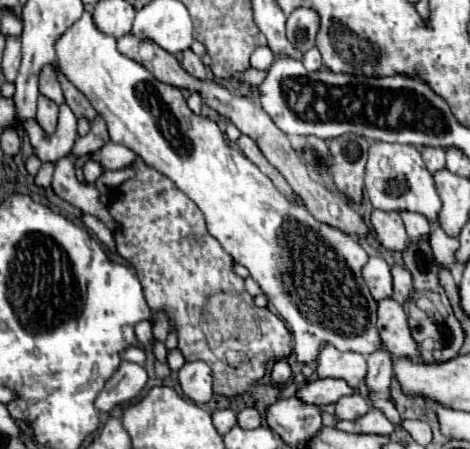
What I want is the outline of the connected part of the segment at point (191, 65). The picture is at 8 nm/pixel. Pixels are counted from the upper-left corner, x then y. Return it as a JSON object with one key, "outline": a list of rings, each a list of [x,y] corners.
{"outline":[[[186,49],[186,51],[184,51],[182,67],[184,67],[190,75],[194,75],[194,77],[198,77],[198,79],[206,79],[206,69],[204,69],[202,59],[200,59],[198,55],[194,55],[190,49]]]}

